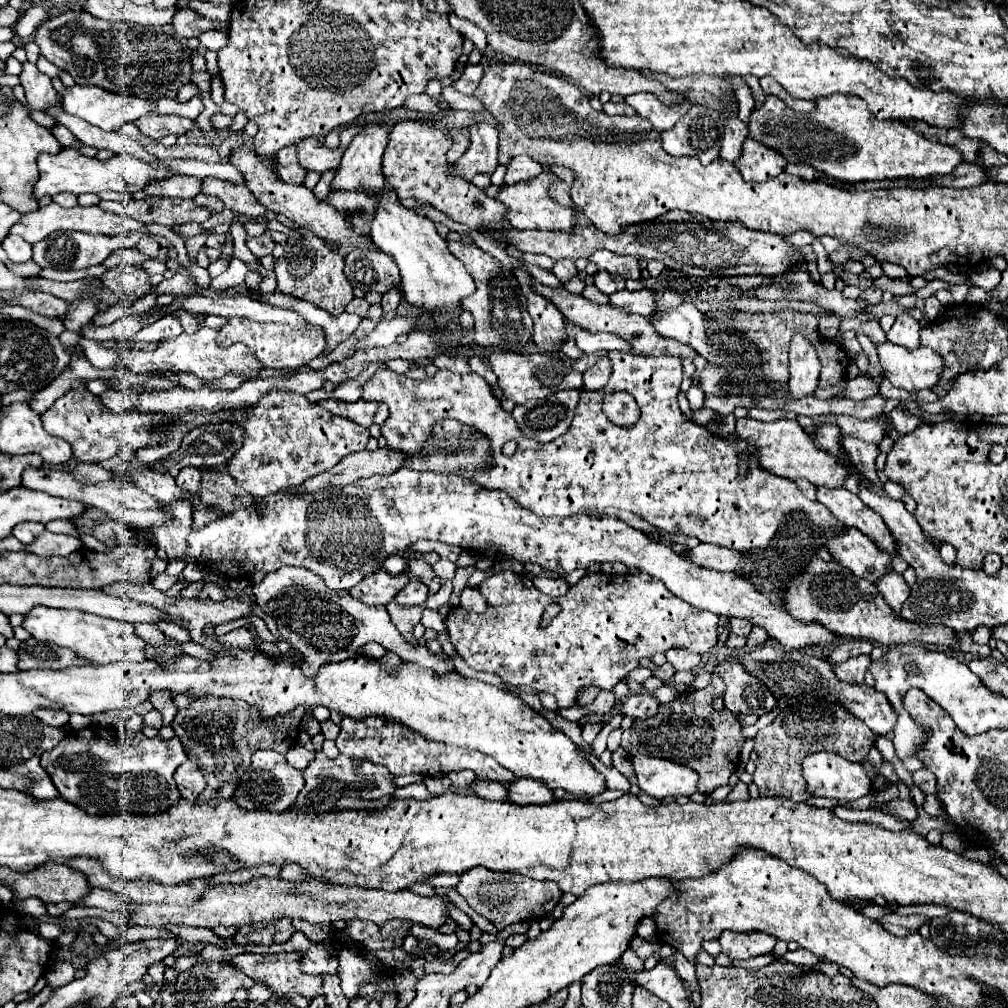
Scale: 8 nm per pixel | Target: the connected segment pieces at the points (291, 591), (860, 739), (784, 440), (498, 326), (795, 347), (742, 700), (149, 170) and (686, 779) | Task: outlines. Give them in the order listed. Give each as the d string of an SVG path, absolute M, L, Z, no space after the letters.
M285 566L279 568L277 572L269 572L261 584L253 586L253 596L257 600L257 604L263 608L265 614L269 614L275 622L277 622L277 630L281 634L281 638L285 642L289 642L297 652L301 652L305 656L305 664L301 666L303 674L307 676L315 676L319 666L325 662L343 662L349 656L357 656L359 650L367 644L367 642L377 642L383 648L395 652L403 662L411 662L417 664L421 668L431 668L439 674L445 672L455 672L455 666L451 662L451 658L447 654L431 654L425 646L413 646L411 642L407 642L401 632L395 628L395 624L391 622L385 606L367 606L361 604L357 600L353 600L349 596L349 592L343 590L331 590L325 586L325 582L321 580L321 576L305 570L305 568L295 568L295 566Z
M807 700L793 704L779 712L779 716L767 728L757 732L755 750L759 758L755 760L757 770L753 774L753 782L757 784L761 796L785 796L795 802L807 802L809 790L805 788L805 780L801 776L805 756L813 752L837 752L851 762L861 762L873 748L875 738L877 736L869 732L863 720L857 720L829 700Z
M741 418L737 420L735 432L739 438L743 438L749 446L749 452L755 460L759 460L761 468L767 472L773 472L775 476L799 480L805 478L815 486L827 486L827 488L839 488L843 486L843 480L847 478L847 470L837 464L837 460L817 450L811 436L795 422L795 420L775 420L775 422L761 422L753 418Z
M449 240L449 250L453 256L457 256L457 260L465 264L477 284L475 294L467 296L467 300L461 302L461 306L475 316L475 342L481 346L499 346L503 350L523 352L525 344L531 342L533 336L533 320L527 312L527 300L519 288L515 274L499 260L483 252L477 244Z
M795 334L789 346L789 372L791 376L787 386L793 398L811 394L819 384L821 364L817 360L817 352L801 334Z
M719 662L713 674L719 674L721 680L727 684L725 704L727 710L731 710L733 714L763 716L777 708L775 696L755 676L745 672L739 662Z
M61 148L59 154L41 152L41 156L37 158L37 164L39 164L39 180L33 186L33 198L37 200L43 196L55 196L61 192L69 192L75 196L85 194L85 192L103 192L103 190L133 194L141 190L151 178L165 178L173 174L167 168L161 168L157 164L137 160L131 154L115 154L111 160L99 162L97 158L81 156L73 148Z
M633 756L631 764L635 768L639 788L657 800L691 796L697 790L697 772L681 764L653 756Z

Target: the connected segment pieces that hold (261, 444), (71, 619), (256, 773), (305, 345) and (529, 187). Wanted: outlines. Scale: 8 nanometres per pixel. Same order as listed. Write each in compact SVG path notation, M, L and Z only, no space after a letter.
M269 392L253 408L249 406L247 414L235 414L233 420L245 428L245 442L235 452L235 456L227 460L227 468L229 474L245 492L259 498L291 486L301 486L307 478L331 470L343 456L351 452L361 452L369 440L369 430L361 428L361 424L353 424L353 420L335 416L319 408L317 404L309 402L305 396L293 392Z
M37 606L25 614L25 620L21 626L33 638L71 648L77 656L87 658L95 664L111 664L119 660L129 660L129 662L145 660L147 644L135 636L133 624L129 622L117 622L113 618L101 618L101 616L81 612L81 610L57 610L57 608Z
M257 750L253 754L249 770L243 774L237 790L233 794L233 802L241 804L245 810L269 810L269 812L285 812L293 806L297 794L303 788L303 776L299 770L287 764L285 756L273 750Z
M231 318L227 324L217 332L217 344L221 348L229 348L231 344L245 344L265 368L273 370L285 370L285 368L299 368L303 364L309 364L309 360L317 358L325 350L325 334L323 332L295 332L289 326L281 324L259 324L245 318Z
M541 174L529 182L521 182L521 184L513 184L513 186L505 186L499 194L497 200L501 200L505 206L509 206L509 214L507 220L513 228L517 230L529 230L529 228L537 228L537 230L561 230L561 232L571 232L573 224L575 224L575 208L573 206L565 206L559 204L557 200L553 200L549 196L549 188L557 182L555 174Z

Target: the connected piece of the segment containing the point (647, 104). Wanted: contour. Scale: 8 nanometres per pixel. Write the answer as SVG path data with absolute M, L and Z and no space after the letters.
M639 92L639 94L631 94L625 98L625 102L635 108L635 112L643 118L647 118L655 130L663 132L675 126L675 122L685 116L689 112L689 108L693 106L689 100L681 102L681 104L663 104L661 100L657 100L657 96L651 96L649 92Z

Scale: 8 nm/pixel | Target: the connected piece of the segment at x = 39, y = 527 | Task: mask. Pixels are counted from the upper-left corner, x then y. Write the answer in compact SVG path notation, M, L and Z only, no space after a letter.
M23 522L23 524L17 524L13 528L13 536L17 540L21 540L23 544L33 544L33 540L37 536L41 536L43 532L45 532L45 526L39 522Z

